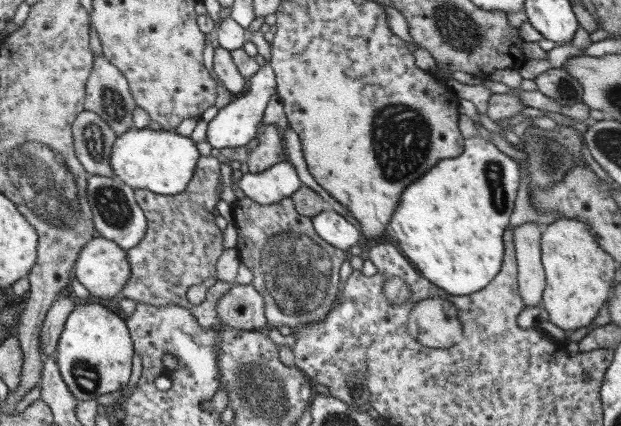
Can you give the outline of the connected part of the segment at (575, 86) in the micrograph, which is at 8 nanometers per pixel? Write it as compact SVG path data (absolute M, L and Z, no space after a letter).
M563 67L545 70L534 81L539 92L563 106L582 101L583 87L577 78L573 78Z

